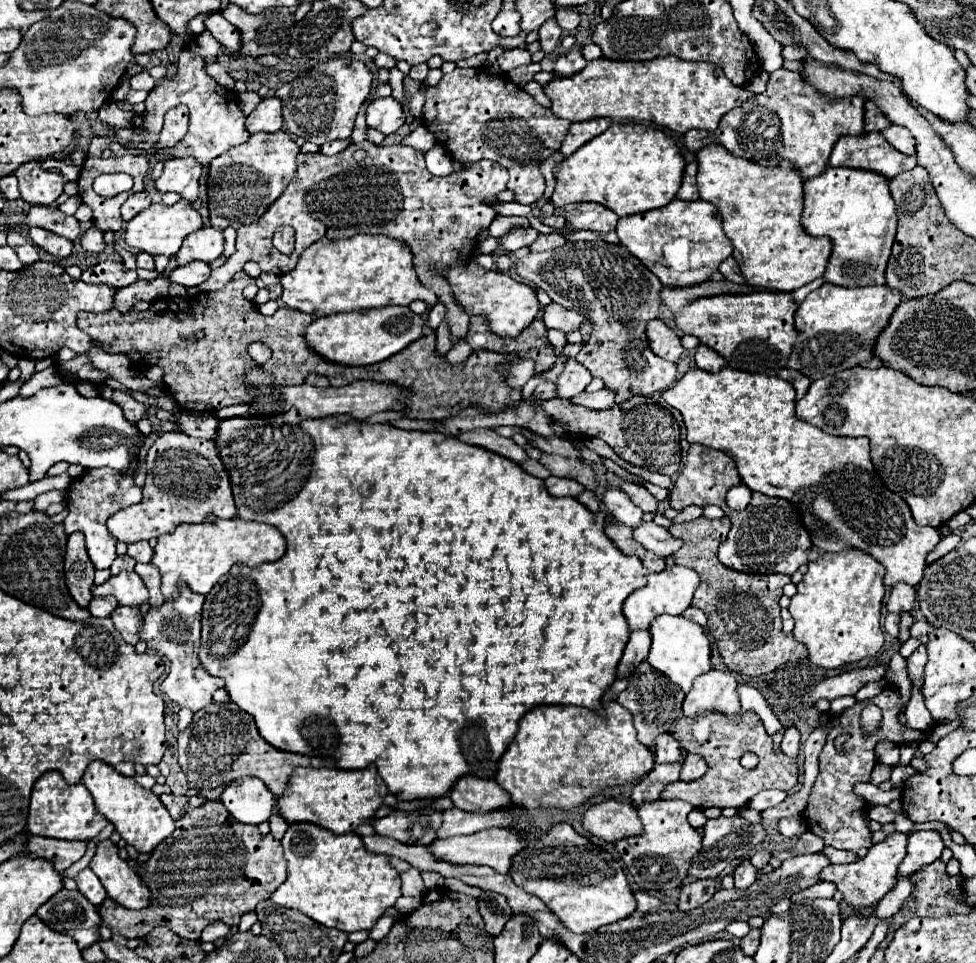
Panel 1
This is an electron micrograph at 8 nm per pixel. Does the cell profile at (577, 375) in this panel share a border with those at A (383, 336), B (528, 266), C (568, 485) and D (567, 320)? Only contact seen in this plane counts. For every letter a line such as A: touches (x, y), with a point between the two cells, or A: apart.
A: apart
B: touches (584, 367)
C: apart
D: apart

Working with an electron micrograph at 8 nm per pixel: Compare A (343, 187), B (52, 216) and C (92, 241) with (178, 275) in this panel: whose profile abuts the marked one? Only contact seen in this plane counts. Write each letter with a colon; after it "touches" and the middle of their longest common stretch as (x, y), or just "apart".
A: touches (206, 278)
B: apart
C: apart

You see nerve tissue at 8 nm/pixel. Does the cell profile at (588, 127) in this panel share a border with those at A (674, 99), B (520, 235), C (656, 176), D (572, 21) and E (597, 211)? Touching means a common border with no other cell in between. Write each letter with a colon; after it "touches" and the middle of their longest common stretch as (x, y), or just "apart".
A: touches (593, 119)
B: apart
C: touches (589, 141)
D: apart
E: apart

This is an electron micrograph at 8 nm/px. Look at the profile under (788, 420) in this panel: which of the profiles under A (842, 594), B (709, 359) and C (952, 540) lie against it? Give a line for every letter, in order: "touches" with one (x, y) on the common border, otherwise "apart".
A: touches (866, 553)
B: touches (710, 371)
C: touches (932, 550)

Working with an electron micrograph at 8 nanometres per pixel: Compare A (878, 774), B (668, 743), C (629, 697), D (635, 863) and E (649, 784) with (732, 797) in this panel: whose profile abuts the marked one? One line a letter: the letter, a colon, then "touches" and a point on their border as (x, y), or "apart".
A: apart
B: touches (675, 738)
C: touches (676, 722)
D: touches (678, 799)
E: touches (667, 785)

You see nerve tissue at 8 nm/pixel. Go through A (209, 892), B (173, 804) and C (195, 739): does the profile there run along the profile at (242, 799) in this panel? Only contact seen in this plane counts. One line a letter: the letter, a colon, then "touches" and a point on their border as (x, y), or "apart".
A: touches (233, 817)
B: apart
C: touches (254, 777)

